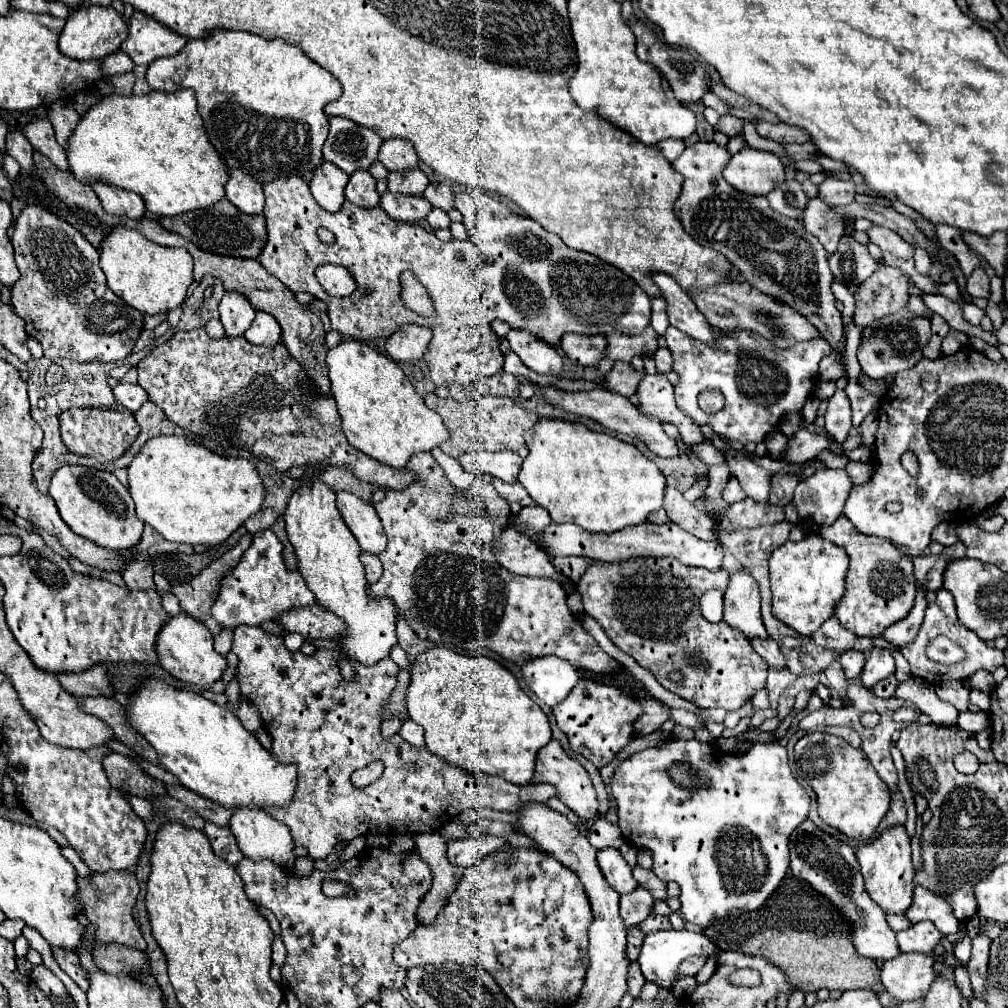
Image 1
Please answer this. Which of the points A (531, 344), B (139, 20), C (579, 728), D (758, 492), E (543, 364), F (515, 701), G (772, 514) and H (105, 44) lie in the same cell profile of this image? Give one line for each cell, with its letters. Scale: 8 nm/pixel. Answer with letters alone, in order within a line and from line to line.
A E
B
C
D
F
G
H

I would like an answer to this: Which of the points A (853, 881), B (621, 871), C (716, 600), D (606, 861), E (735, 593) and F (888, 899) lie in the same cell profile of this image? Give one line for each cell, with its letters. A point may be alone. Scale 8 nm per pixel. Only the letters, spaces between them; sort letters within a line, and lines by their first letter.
A
B D
C
E
F

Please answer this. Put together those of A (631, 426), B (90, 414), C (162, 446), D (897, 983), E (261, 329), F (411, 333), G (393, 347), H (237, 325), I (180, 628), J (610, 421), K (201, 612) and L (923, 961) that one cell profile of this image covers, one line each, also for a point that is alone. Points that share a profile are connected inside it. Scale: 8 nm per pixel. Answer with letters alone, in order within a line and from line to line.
A J
B
C
D L
E
F G
H
I
K

